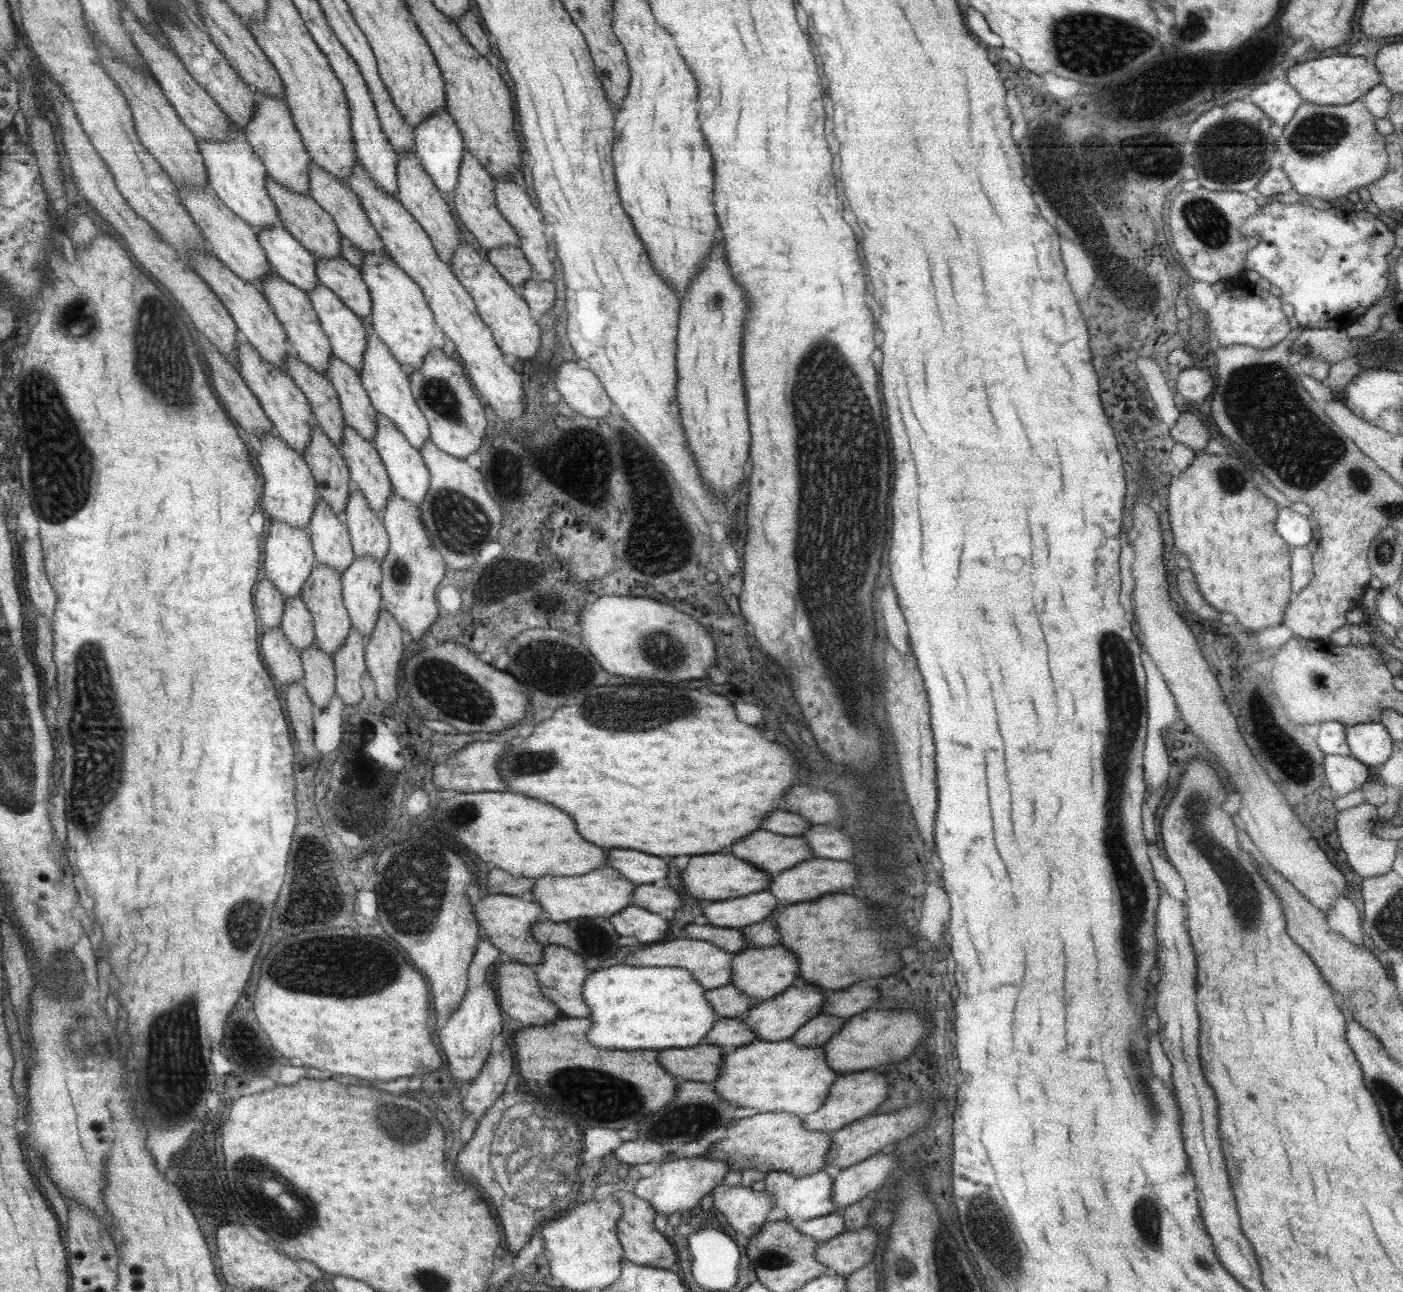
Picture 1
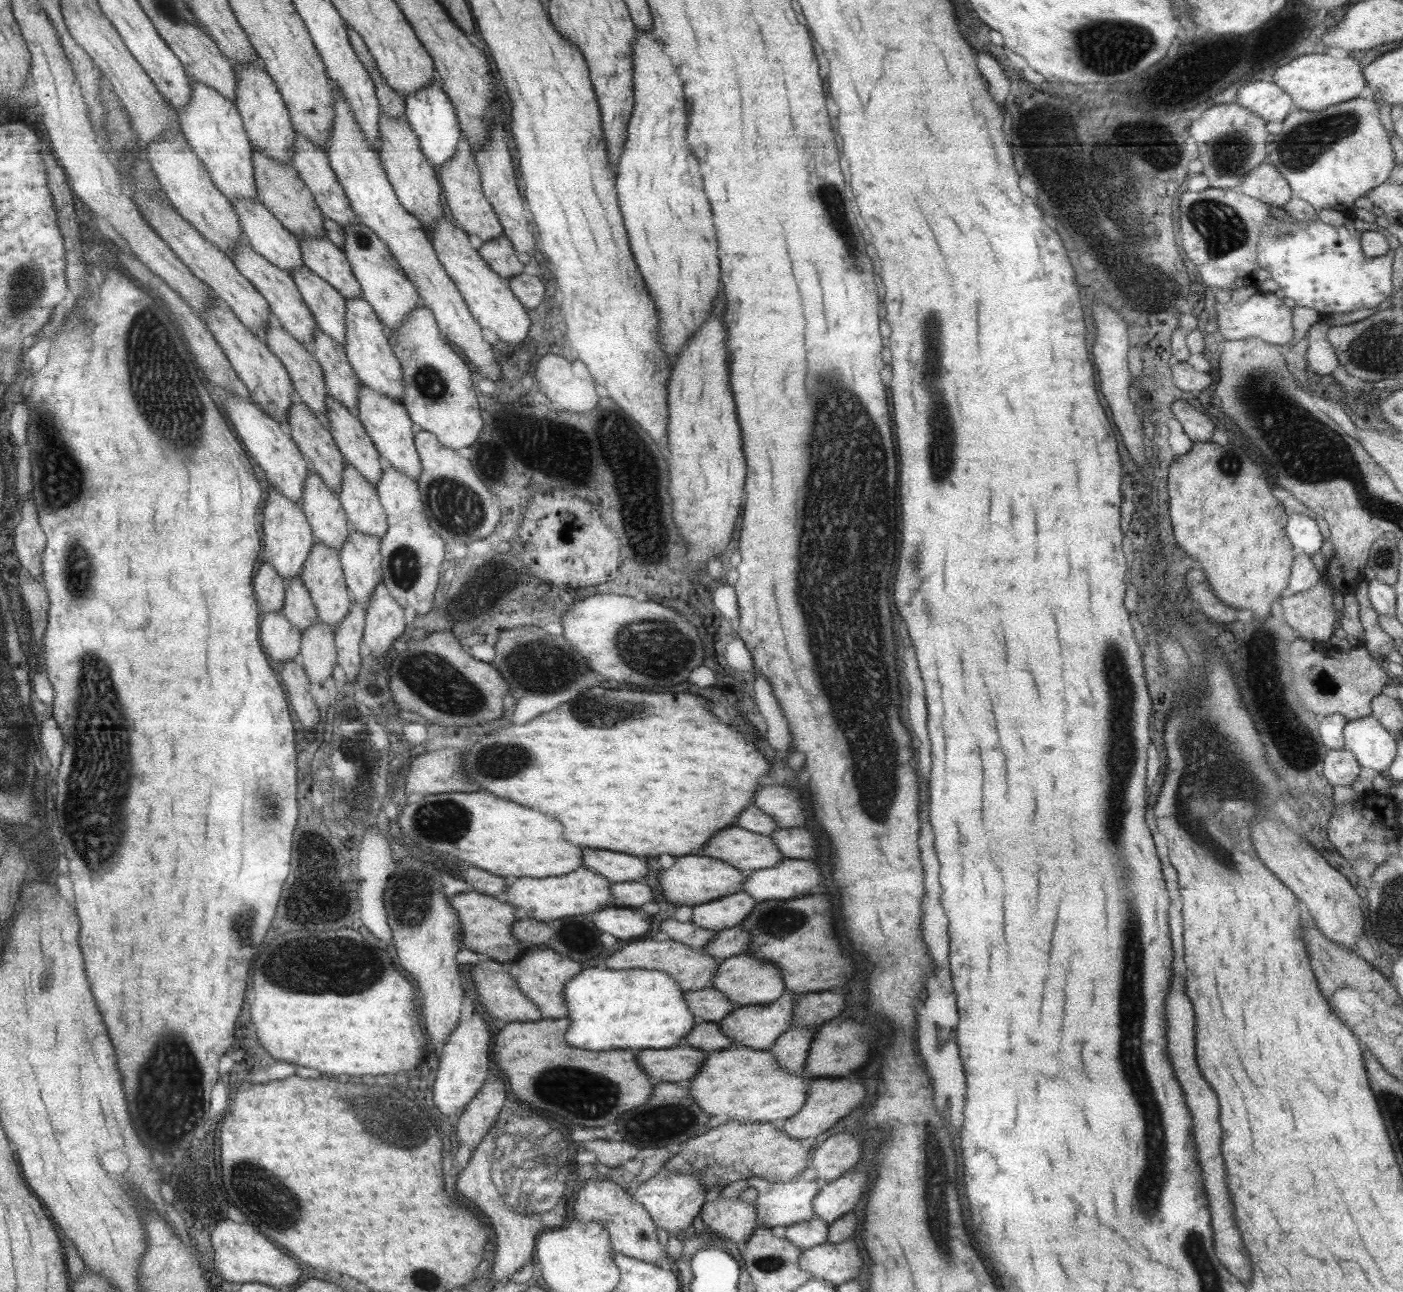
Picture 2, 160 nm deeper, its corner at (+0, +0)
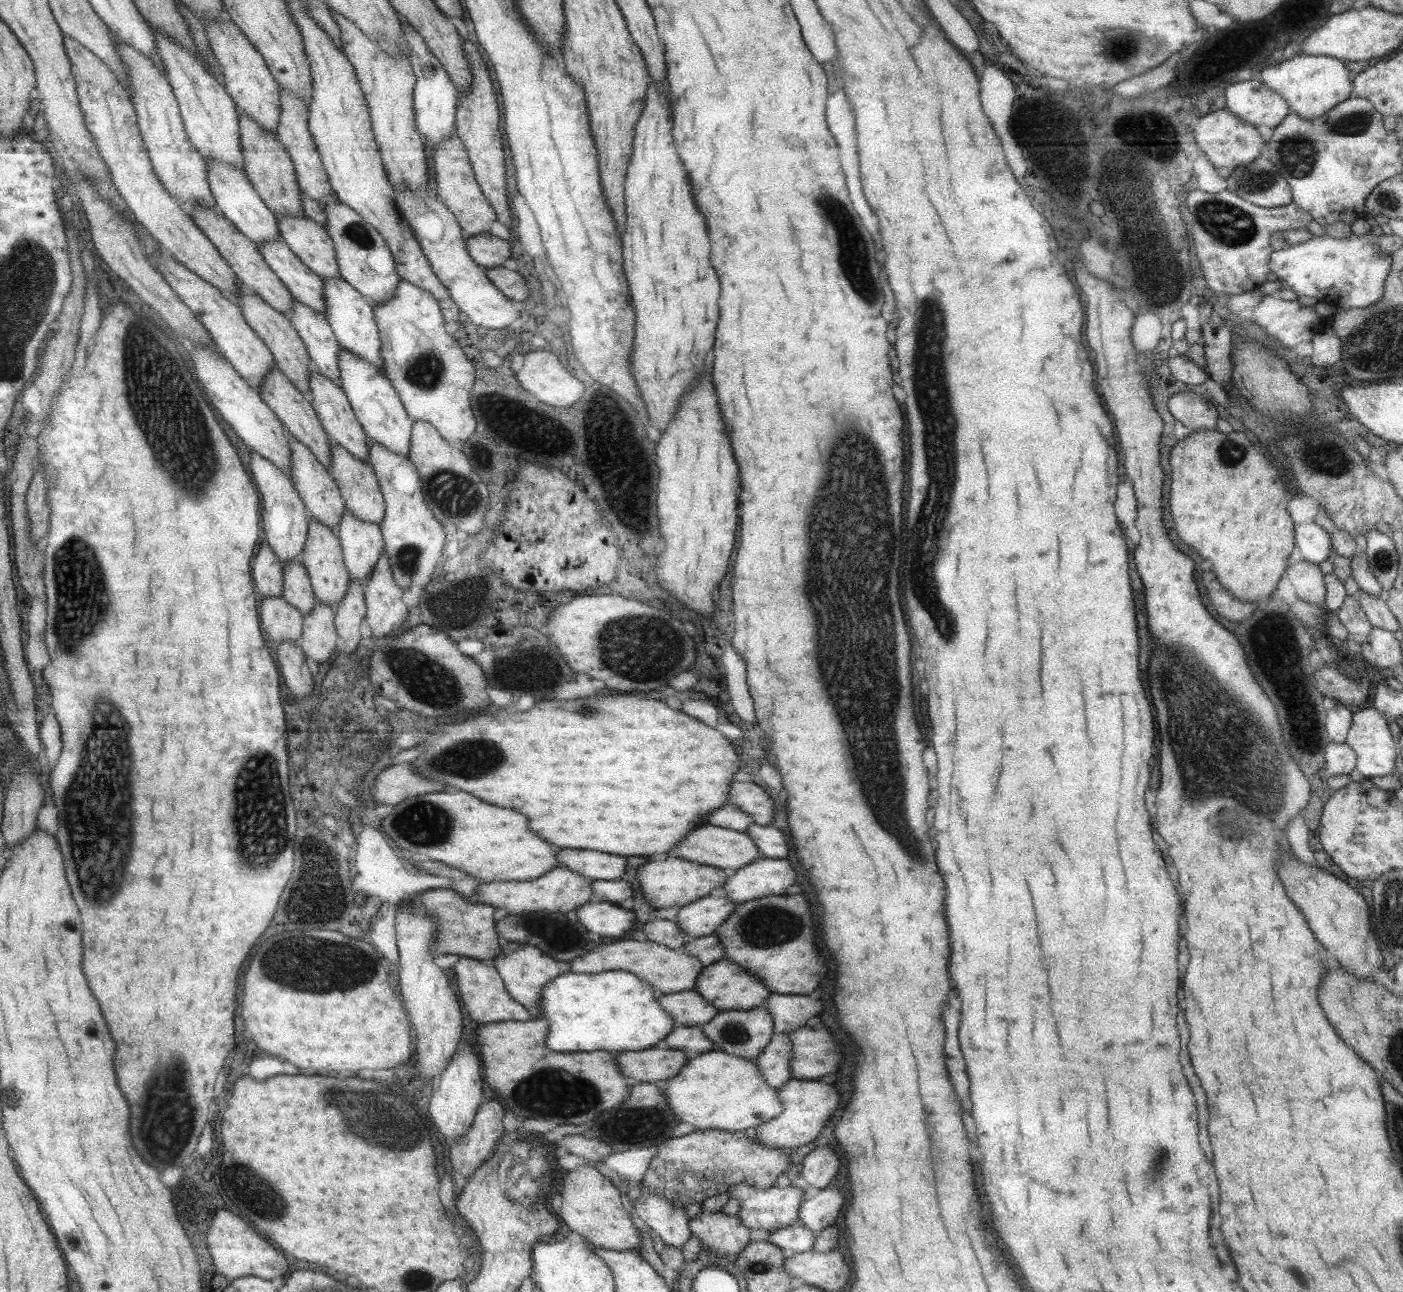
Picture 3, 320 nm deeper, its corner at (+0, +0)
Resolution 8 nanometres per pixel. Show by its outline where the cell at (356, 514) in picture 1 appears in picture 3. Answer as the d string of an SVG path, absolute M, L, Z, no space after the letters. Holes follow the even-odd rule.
M331 441L329 466L326 469L338 486L341 498L344 500L345 509L356 519L379 525L384 517L384 498L370 465L365 461L356 459L345 448Z

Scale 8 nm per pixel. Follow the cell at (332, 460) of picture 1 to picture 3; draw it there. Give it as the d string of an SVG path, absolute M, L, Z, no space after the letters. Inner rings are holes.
M271 367L258 386L262 401L276 414L282 422L285 431L304 444L312 455L325 467L329 466L330 442L328 434L323 430L316 412L310 405L309 399L276 367Z

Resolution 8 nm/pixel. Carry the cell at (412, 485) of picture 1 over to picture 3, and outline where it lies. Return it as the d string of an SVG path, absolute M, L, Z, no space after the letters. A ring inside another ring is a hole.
M339 348L337 359L341 390L348 398L357 422L371 442L382 444L396 455L407 456L410 443L410 430L414 420L405 412L400 398L390 380L376 366L369 364L359 355Z

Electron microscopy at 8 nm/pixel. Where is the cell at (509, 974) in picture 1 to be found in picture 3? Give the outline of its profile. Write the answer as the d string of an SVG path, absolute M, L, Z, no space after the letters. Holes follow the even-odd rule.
M461 957L452 966L457 982L457 996L469 1018L479 1024L501 1022L504 1020L526 1021L531 1019L528 1010L515 1002L508 994L502 978L493 966L492 959L475 960Z

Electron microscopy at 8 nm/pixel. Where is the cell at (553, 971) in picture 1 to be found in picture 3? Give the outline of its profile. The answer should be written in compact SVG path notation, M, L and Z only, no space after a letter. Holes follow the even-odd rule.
M502 942L498 955L492 959L493 966L502 978L507 994L519 1004L522 1004L530 1016L538 1016L538 1000L542 986L555 976L569 972L569 964L553 960L543 954L537 947L516 942Z

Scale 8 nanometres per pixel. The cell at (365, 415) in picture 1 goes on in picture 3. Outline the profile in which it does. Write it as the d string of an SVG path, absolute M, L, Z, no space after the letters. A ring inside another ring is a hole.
M297 299L292 300L290 310L292 311L288 321L302 340L313 367L320 375L340 386L337 379L340 344L325 317L313 311L312 308L306 307Z

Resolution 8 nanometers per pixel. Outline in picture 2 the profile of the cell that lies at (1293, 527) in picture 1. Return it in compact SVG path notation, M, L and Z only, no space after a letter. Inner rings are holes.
M1289 512L1285 534L1296 552L1312 555L1319 552L1323 536L1317 529L1314 515L1305 512Z

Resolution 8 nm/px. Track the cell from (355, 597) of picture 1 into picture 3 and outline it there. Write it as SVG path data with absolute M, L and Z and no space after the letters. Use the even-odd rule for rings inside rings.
M347 509L343 511L335 528L339 537L343 562L351 579L361 582L384 550L384 542L378 524L356 519Z

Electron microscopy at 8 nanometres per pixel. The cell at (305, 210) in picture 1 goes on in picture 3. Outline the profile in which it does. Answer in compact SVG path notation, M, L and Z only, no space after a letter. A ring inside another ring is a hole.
M241 110L238 112L238 129L243 171L267 209L275 215L305 217L301 203L299 203L299 188L296 183L293 161L288 152L285 152L283 143L276 139L274 133L260 127L260 124L252 121L250 116L243 114Z

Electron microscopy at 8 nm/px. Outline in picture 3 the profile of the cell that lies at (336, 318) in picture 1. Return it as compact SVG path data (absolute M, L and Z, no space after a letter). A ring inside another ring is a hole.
M281 240L256 244L265 264L290 292L306 307L324 316L324 296L322 280L311 272Z

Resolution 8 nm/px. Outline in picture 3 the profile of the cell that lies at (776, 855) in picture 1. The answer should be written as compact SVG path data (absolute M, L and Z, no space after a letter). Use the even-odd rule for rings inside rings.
M703 824L695 830L691 830L685 840L681 840L681 844L677 844L671 854L675 854L677 858L689 860L695 864L703 864L717 868L731 868L736 871L738 868L744 867L746 864L752 863L758 859L759 853L755 844L747 835L747 832L738 832L728 830L719 826Z

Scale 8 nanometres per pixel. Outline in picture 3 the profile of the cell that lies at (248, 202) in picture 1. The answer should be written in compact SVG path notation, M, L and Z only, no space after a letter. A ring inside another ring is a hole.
M152 27L158 51L165 64L165 76L172 85L178 101L182 121L191 144L203 157L233 165L243 171L241 147L239 144L238 112L234 100L227 94L225 86L207 72L196 56L181 48L171 37L157 27Z

